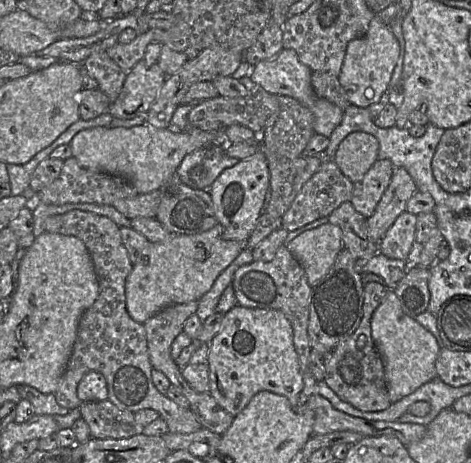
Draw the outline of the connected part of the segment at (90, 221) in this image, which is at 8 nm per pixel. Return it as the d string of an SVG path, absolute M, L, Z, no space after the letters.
M71 210L46 218L44 230L80 239L89 251L99 282L99 295L79 320L71 357L54 393L58 404L70 410L79 408L82 404L77 395L80 380L87 372L98 371L106 379L108 399L118 408L133 413L144 409L155 410L173 434L190 434L202 429L190 408L182 408L161 394L152 381L153 367L148 354L144 324L135 322L126 308L125 283L132 264L121 239L120 227L108 217Z

